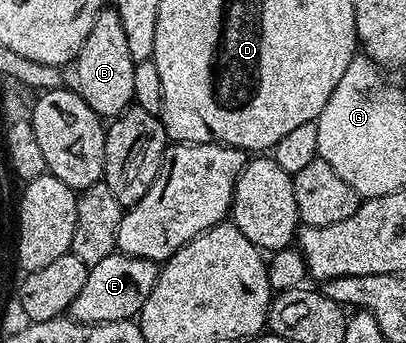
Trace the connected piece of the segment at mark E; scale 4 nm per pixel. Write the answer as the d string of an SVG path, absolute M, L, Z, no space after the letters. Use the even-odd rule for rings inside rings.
M111 253L102 263L91 266L86 279L86 287L82 287L82 295L74 299L71 314L85 323L97 321L127 321L135 318L158 276L158 265L155 260L130 253Z

